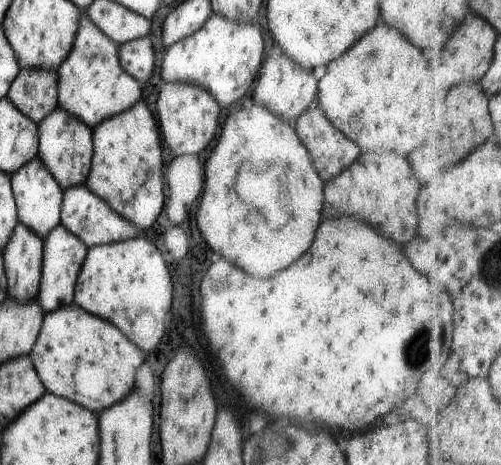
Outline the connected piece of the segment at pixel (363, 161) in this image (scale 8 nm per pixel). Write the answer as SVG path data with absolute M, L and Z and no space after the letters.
M388 150L361 152L352 166L324 183L321 222L340 214L358 214L362 222L368 222L374 228L378 226L378 232L386 234L386 238L406 244L418 232L417 198L420 189L413 166L404 156Z

